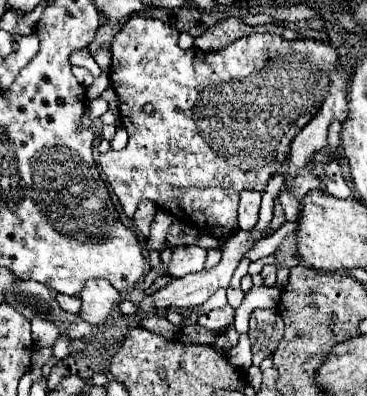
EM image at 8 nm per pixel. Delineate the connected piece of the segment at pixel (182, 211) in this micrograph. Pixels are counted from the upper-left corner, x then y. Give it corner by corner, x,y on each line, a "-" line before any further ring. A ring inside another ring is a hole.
130,17
124,25
122,31
112,39
112,65
110,65
110,85
118,95
120,101
120,121
128,131
128,145
122,151
108,151
102,153
98,163
100,169
104,171
104,175
108,177
110,187
114,189
126,217
134,217
140,201
152,201
154,205
158,205
160,209
164,209
166,213
170,213
172,217
180,219
182,223
194,227
200,235
214,235
214,237
230,237
234,235
240,227
238,227
238,193
248,189
248,191
264,191
268,179
272,177
272,173
278,171
278,167
282,165
282,161
288,155
290,149
290,141
300,133
300,129
310,121
310,117
314,117
314,113
318,111
318,105
322,101
322,97
326,95
328,89
328,81
326,77
330,75
330,69
334,69
334,65
338,65
338,53
334,47
318,43
314,39
296,39
296,41
286,41
278,35
270,35
270,33
254,33
250,37
242,37
238,41
234,41
232,45
228,45
226,49
220,51
202,51
198,47
192,47
188,51
178,47
178,31
172,29
170,25
158,21
158,19
146,19
146,17
-
264,55
270,55
268,61
264,61
-
146,103
154,105
154,113
146,115
142,111
142,107

